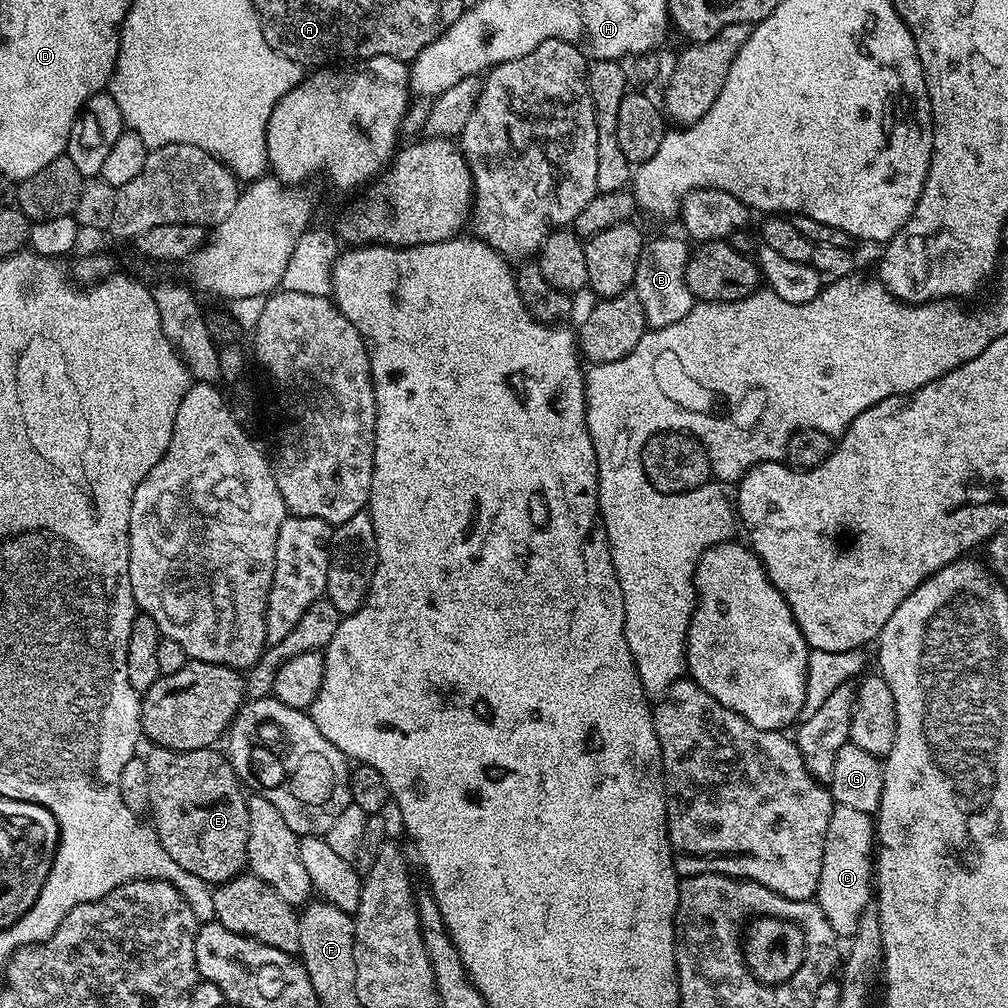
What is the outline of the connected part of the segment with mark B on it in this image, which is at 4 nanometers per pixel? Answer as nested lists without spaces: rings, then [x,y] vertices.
[[[676,236],[649,239],[642,254],[638,254],[638,270],[632,279],[632,288],[642,302],[649,329],[674,326],[674,322],[682,322],[682,318],[686,318],[692,309],[694,297],[690,294],[690,286],[686,286],[690,244],[687,239],[684,240],[679,240]]]

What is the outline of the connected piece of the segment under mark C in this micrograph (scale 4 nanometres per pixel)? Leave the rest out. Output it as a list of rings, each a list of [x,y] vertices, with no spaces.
[[[845,804],[833,807],[830,826],[826,830],[826,842],[822,854],[822,874],[818,878],[814,897],[824,915],[823,923],[829,924],[840,936],[851,938],[858,930],[858,918],[862,910],[874,900],[874,849],[878,844],[878,828],[873,817],[862,810],[854,810]]]

